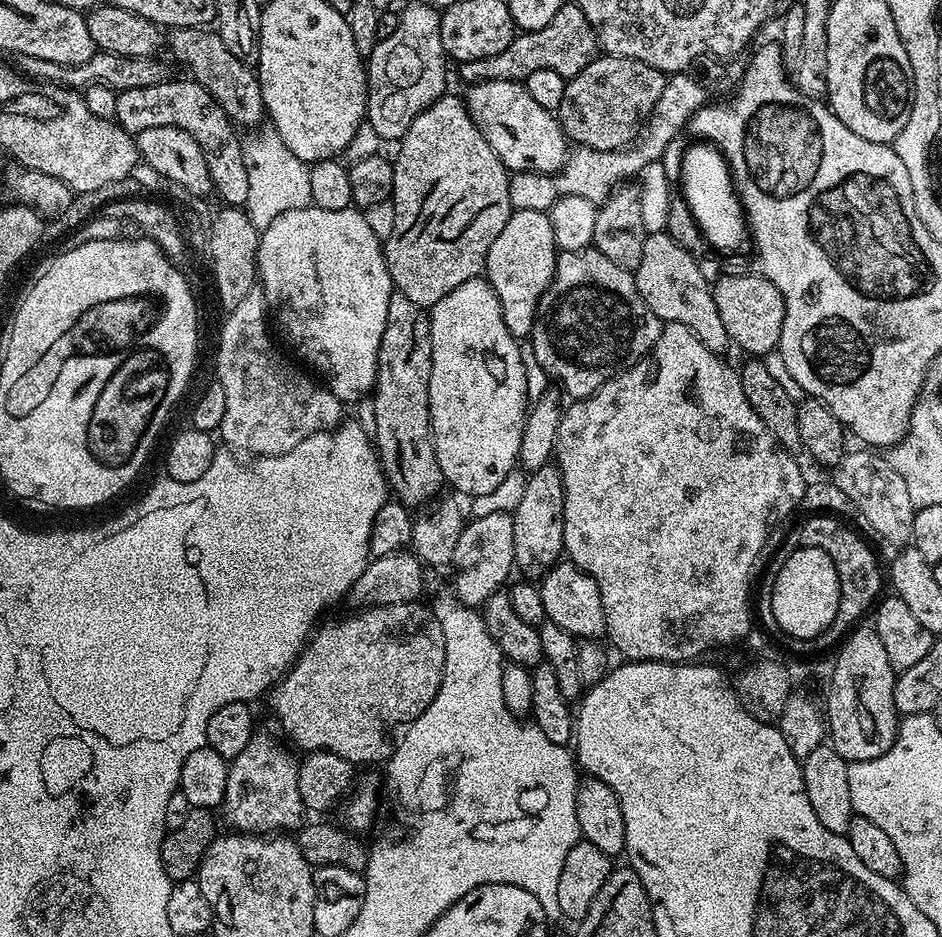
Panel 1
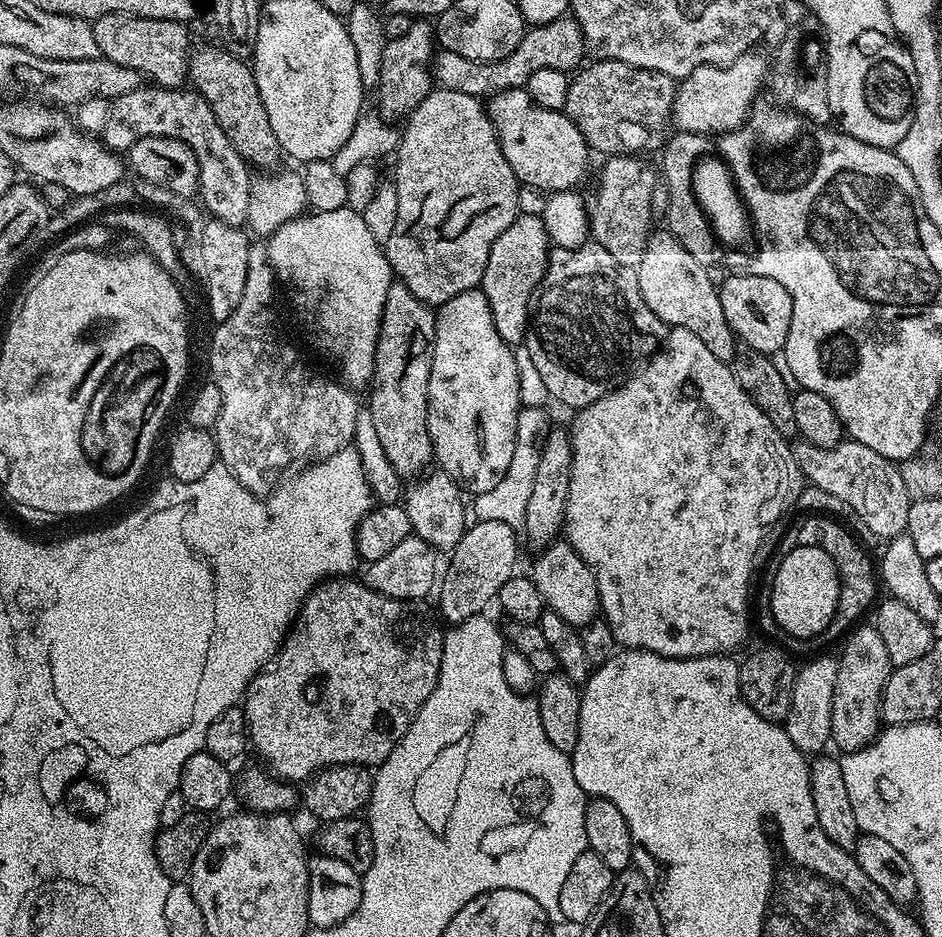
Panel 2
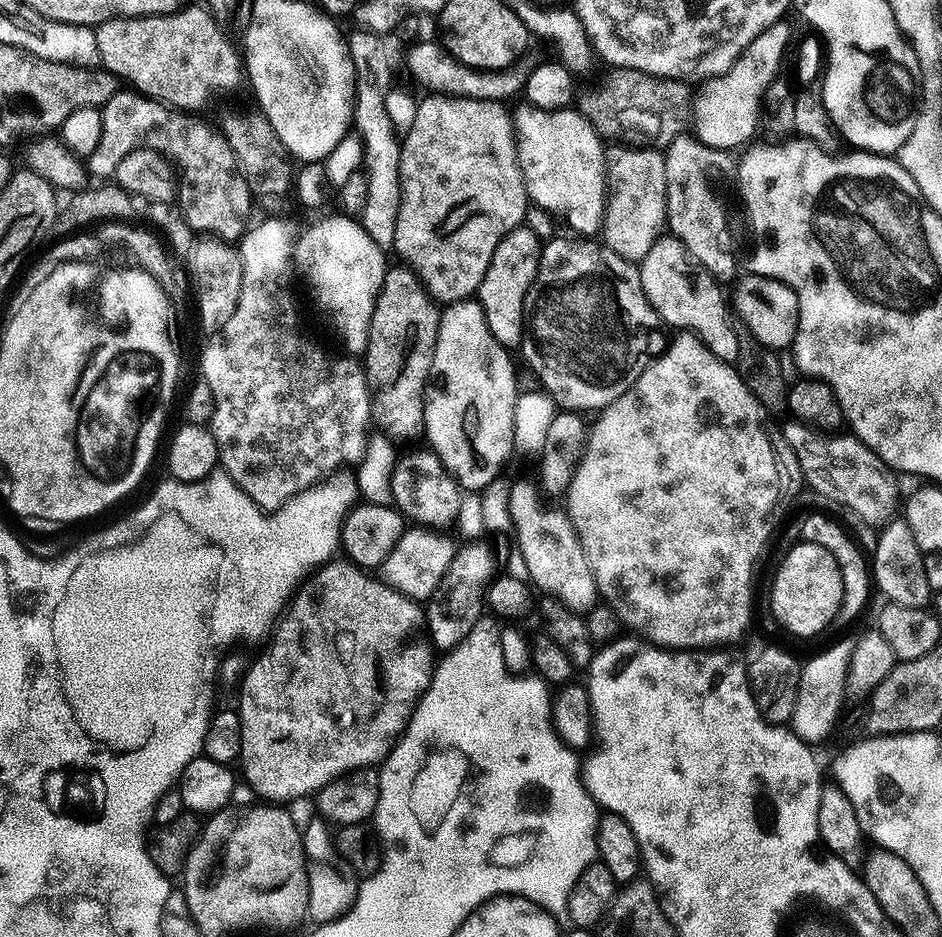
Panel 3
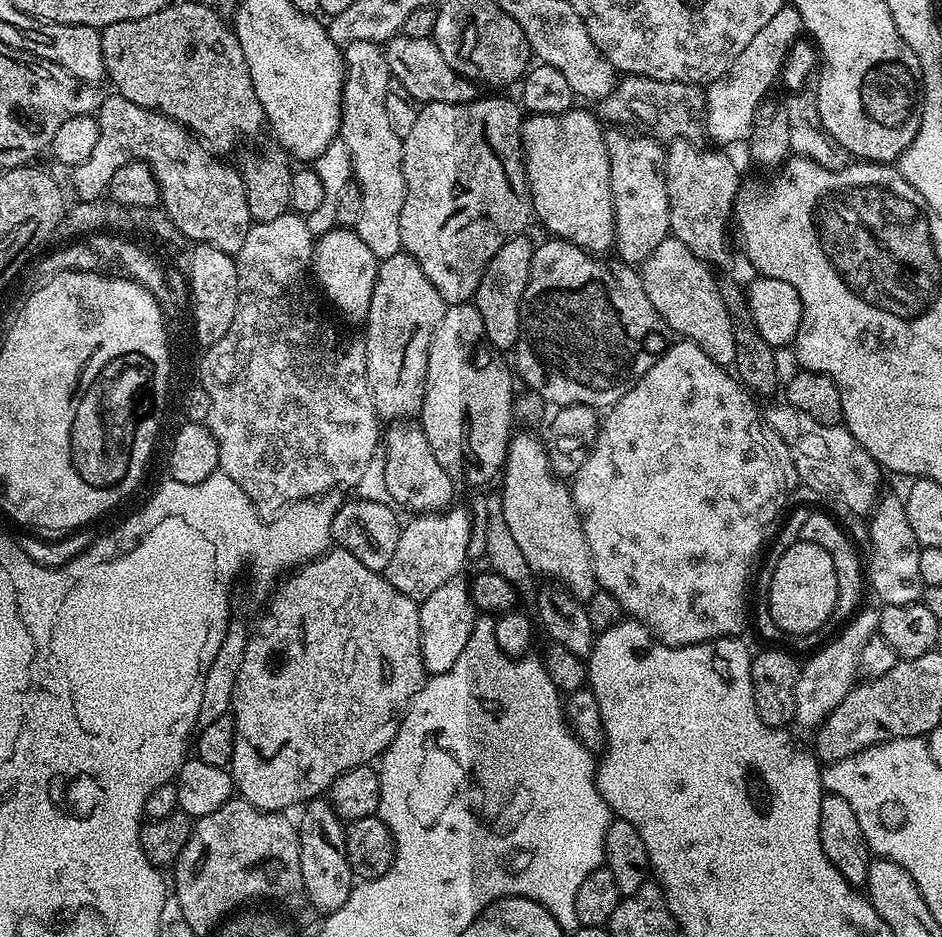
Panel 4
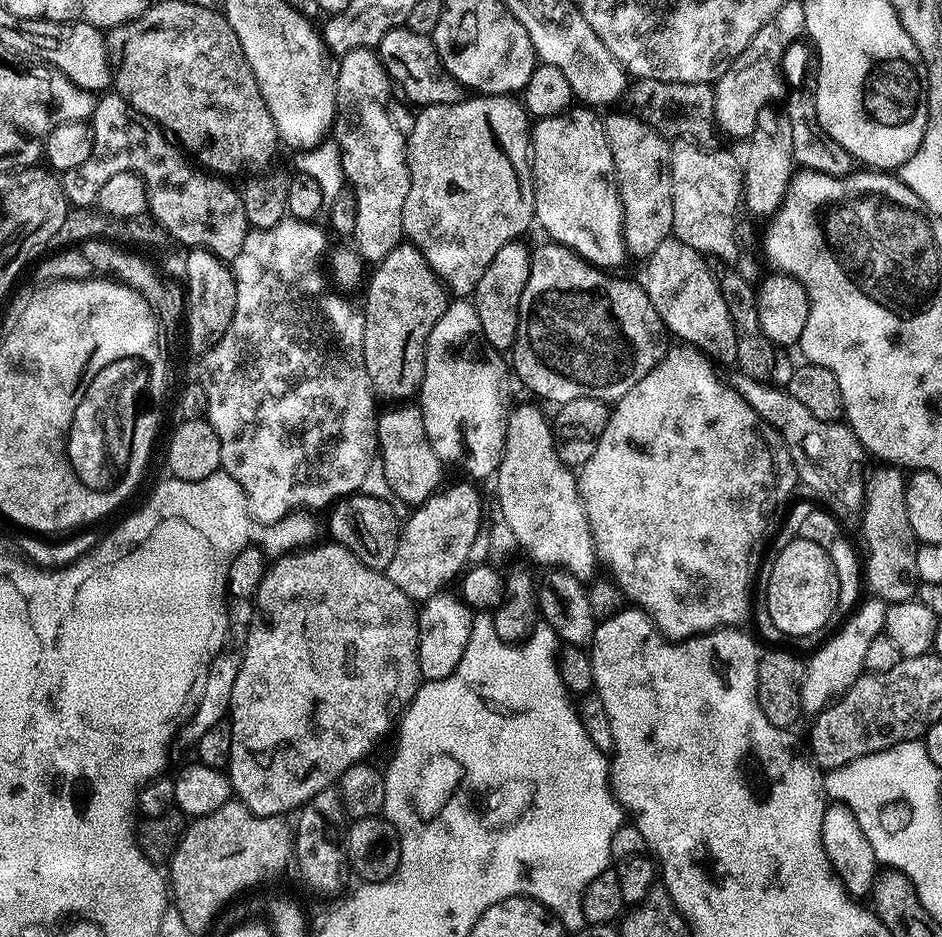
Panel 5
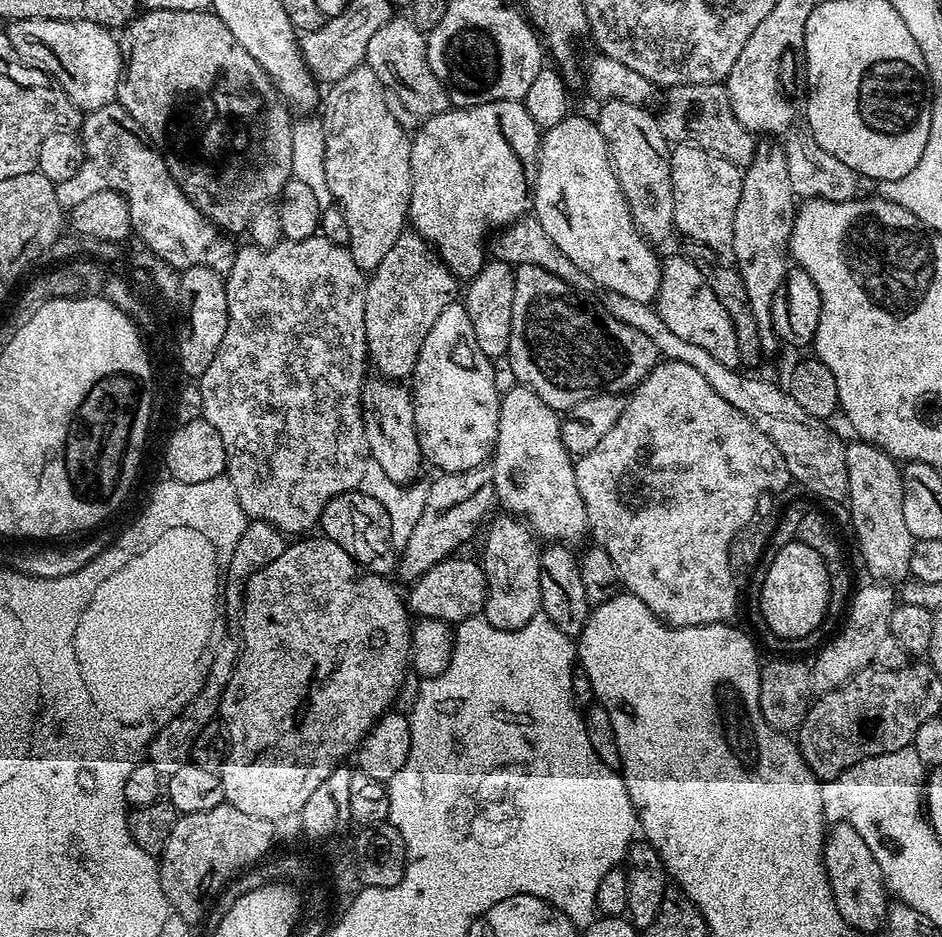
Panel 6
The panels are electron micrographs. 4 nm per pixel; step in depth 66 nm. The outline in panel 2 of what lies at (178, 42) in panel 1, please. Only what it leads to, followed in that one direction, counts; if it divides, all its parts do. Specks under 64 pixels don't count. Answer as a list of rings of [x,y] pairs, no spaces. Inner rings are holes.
[[[210,46],[208,48],[202,48],[200,50],[195,49],[190,55],[188,60],[188,80],[191,84],[191,87],[200,93],[200,96],[206,98],[207,104],[210,106],[211,110],[214,111],[214,116],[218,119],[218,124],[220,127],[222,127],[222,130],[225,131],[226,136],[230,138],[231,144],[234,146],[236,150],[238,150],[240,156],[245,158],[249,161],[249,163],[253,167],[260,167],[260,168],[266,168],[262,170],[270,170],[273,169],[272,167],[279,159],[282,158],[282,153],[280,150],[280,143],[278,142],[277,138],[274,135],[274,132],[272,129],[270,129],[270,118],[266,118],[266,108],[263,105],[262,96],[260,94],[260,91],[258,90],[257,86],[257,80],[256,76],[252,72],[251,65],[245,60],[241,59],[238,56],[232,55],[229,51],[225,50],[222,46]]]

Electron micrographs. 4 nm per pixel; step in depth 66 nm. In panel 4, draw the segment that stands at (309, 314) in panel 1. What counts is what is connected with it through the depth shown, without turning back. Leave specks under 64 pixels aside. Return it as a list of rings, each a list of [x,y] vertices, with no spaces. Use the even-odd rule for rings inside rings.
[[[332,226],[324,237],[314,244],[316,280],[324,287],[324,296],[344,316],[363,321],[370,310],[370,294],[374,294],[374,282],[378,261],[376,255],[362,242],[360,235],[348,226]]]

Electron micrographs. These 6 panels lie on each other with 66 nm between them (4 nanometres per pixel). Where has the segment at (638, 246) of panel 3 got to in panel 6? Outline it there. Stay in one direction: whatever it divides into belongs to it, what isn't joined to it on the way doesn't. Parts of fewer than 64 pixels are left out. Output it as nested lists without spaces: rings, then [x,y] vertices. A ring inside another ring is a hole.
[[[605,100],[599,107],[598,123],[608,143],[616,177],[632,210],[632,221],[645,240],[664,240],[674,232],[674,186],[669,141],[660,133],[657,117],[653,113],[651,116],[647,107],[621,100]]]

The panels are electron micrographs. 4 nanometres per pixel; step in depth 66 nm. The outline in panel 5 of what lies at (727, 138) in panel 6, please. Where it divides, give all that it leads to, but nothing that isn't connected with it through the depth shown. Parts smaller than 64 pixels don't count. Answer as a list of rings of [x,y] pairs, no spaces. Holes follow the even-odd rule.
[[[637,79],[630,88],[630,100],[636,103],[635,111],[641,120],[669,142],[691,142],[708,146],[713,142],[718,123],[716,120],[716,93],[712,84],[675,84],[661,80]]]

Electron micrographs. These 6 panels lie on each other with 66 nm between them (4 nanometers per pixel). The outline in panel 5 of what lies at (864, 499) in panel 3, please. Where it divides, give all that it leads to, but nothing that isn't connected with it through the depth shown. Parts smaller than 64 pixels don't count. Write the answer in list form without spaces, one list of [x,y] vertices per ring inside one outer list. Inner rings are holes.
[[[739,374],[733,376],[730,380],[733,391],[784,441],[799,483],[824,496],[841,500],[848,508],[859,509],[864,501],[865,479],[863,473],[860,474],[859,452],[862,452],[862,445],[852,429],[840,422],[814,418],[814,414],[810,414],[810,410],[806,410],[806,406],[802,406],[802,402],[798,402],[798,398],[791,396],[783,387],[767,388],[769,385],[765,381]]]

